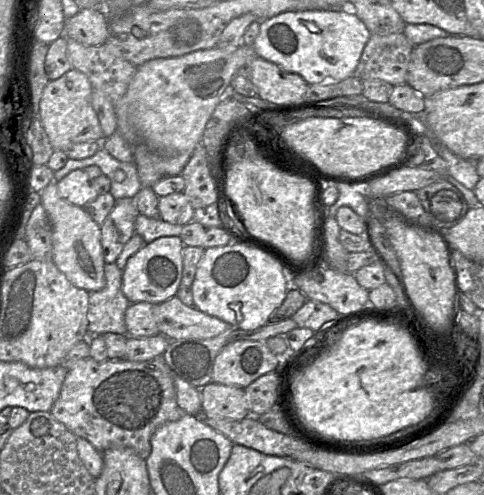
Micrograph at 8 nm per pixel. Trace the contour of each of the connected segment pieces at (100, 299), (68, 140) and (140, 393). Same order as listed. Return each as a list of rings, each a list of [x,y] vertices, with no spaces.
[[[105,263],[104,274],[105,287],[100,291],[89,292],[88,333],[125,335],[125,311],[130,302],[122,292],[122,270],[115,263]]]
[[[75,68],[49,81],[44,87],[40,101],[40,120],[54,150],[67,151],[76,143],[105,139],[91,104],[92,90],[86,74]]]
[[[162,356],[143,362],[125,359],[97,362],[90,357],[77,361],[68,369],[50,413],[77,438],[86,439],[100,453],[111,448],[130,448],[144,460],[150,455],[154,432],[160,426],[177,421],[186,414],[177,404],[172,370]]]

